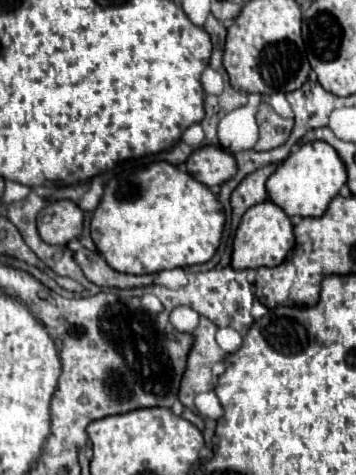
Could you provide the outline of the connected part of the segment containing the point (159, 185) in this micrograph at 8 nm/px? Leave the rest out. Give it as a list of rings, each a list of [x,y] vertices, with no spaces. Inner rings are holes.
[[[152,162],[126,182],[110,182],[104,186],[104,196],[90,220],[90,236],[108,266],[116,272],[156,274],[168,268],[208,262],[220,244],[224,220],[222,204],[218,204],[216,196],[204,184],[168,162]]]

